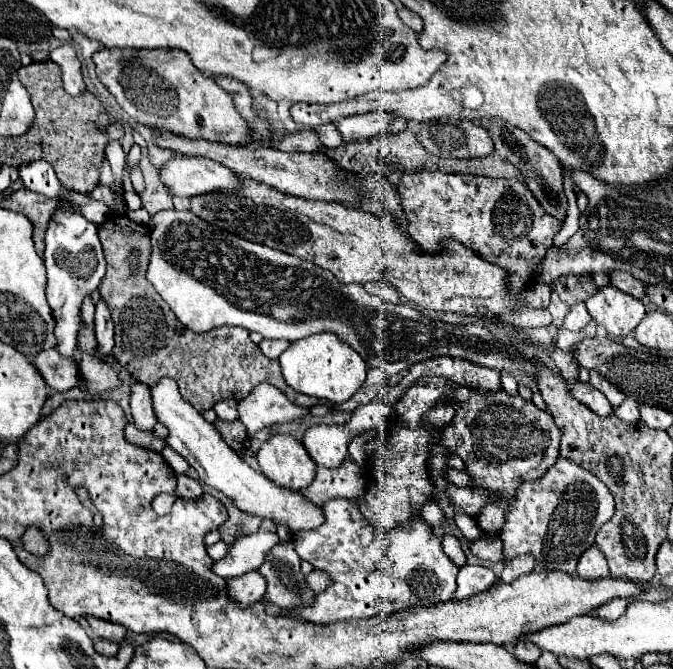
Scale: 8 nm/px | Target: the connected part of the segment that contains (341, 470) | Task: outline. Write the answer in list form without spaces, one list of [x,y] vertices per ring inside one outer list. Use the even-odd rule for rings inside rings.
[[[347,457],[339,467],[327,469],[319,467],[315,481],[301,489],[307,499],[325,505],[331,499],[345,497],[345,499],[355,499],[359,491],[363,491],[363,467],[357,465],[351,457]]]

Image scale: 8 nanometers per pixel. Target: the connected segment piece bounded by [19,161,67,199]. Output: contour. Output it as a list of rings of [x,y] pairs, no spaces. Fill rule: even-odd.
[[[37,161],[37,163],[29,163],[19,168],[20,178],[25,185],[25,189],[35,191],[35,193],[43,193],[47,197],[57,199],[57,195],[63,191],[67,193],[65,187],[61,187],[61,183],[55,177],[55,171],[49,167],[49,163]]]

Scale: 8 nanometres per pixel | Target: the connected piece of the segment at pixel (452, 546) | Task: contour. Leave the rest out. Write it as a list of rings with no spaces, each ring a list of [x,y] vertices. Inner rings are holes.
[[[445,535],[445,537],[443,537],[443,549],[445,549],[447,557],[449,557],[457,567],[463,567],[463,565],[465,565],[465,553],[463,553],[461,543],[459,543],[457,537]]]

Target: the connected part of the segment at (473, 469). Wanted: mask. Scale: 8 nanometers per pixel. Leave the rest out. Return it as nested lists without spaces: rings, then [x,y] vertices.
[[[443,377],[417,379],[413,387],[395,403],[395,411],[399,413],[403,425],[425,427],[421,417],[429,411],[429,407],[449,397],[453,399],[451,403],[455,403],[457,413],[451,425],[439,431],[441,445],[467,463],[467,473],[473,475],[475,487],[503,493],[499,503],[487,505],[475,517],[483,533],[497,535],[503,527],[503,507],[507,507],[507,499],[515,495],[519,483],[537,479],[553,467],[555,457],[559,457],[559,429],[547,411],[539,411],[531,401],[525,401],[519,395],[509,395],[505,391],[497,395],[479,395],[477,391],[457,387],[453,381]]]

